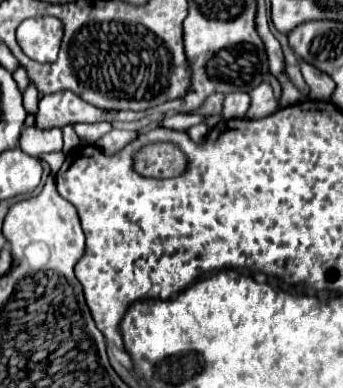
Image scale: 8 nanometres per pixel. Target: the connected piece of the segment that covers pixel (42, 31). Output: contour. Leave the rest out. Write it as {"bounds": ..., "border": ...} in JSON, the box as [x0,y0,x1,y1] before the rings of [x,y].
{"bounds":[16,17,64,63],"border":[[[32,17],[16,30],[16,39],[22,51],[38,63],[54,63],[64,35],[64,25],[56,17]]]}

